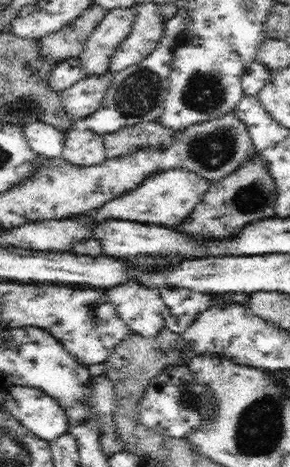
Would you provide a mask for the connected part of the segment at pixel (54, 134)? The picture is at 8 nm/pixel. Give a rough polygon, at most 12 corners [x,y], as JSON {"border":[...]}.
{"border":[[48,123],[24,126],[38,157],[61,157],[64,134]]}

